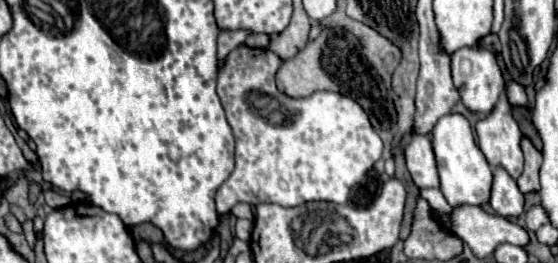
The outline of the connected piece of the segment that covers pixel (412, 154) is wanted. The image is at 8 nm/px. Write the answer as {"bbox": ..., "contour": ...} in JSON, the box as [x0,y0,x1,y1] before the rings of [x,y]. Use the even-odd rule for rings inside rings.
{"bbox":[404,135,438,189],"contour":[[[414,135],[410,145],[406,147],[404,155],[406,155],[406,167],[408,167],[410,177],[416,187],[420,187],[420,189],[438,187],[436,161],[432,157],[432,145],[430,145],[428,137]]]}

